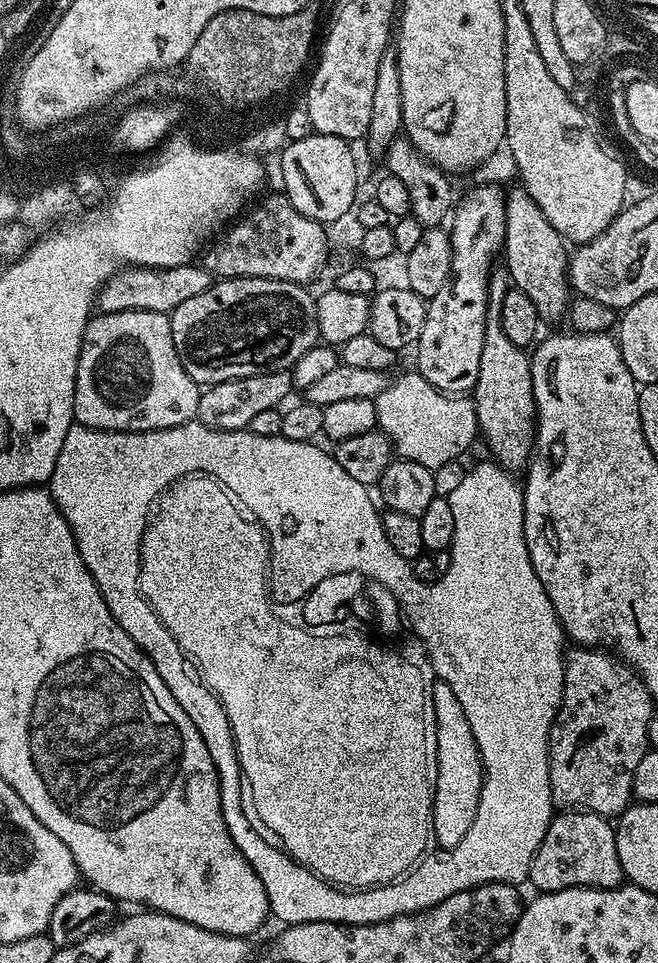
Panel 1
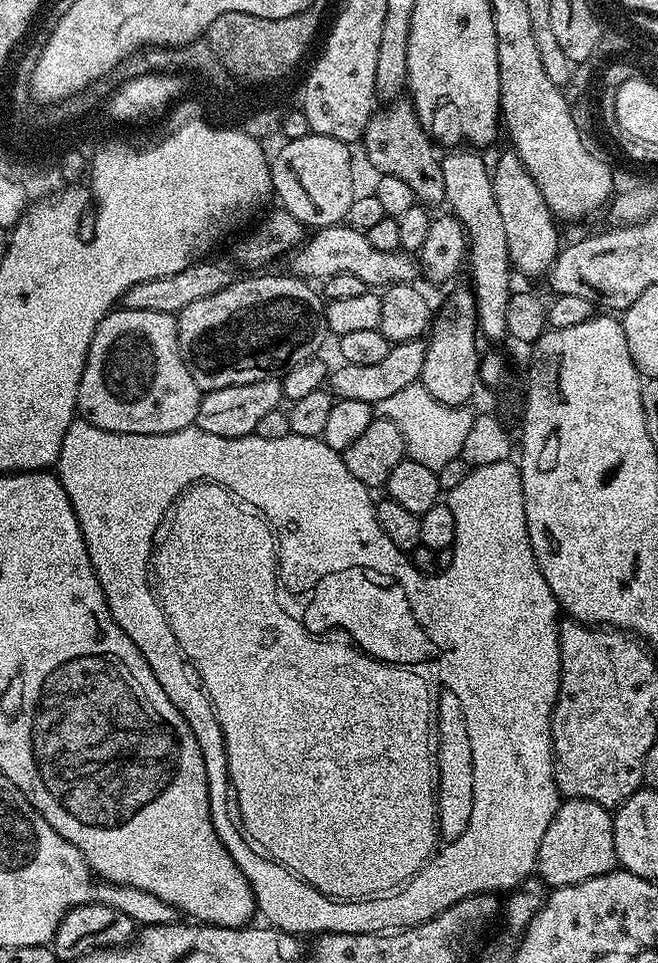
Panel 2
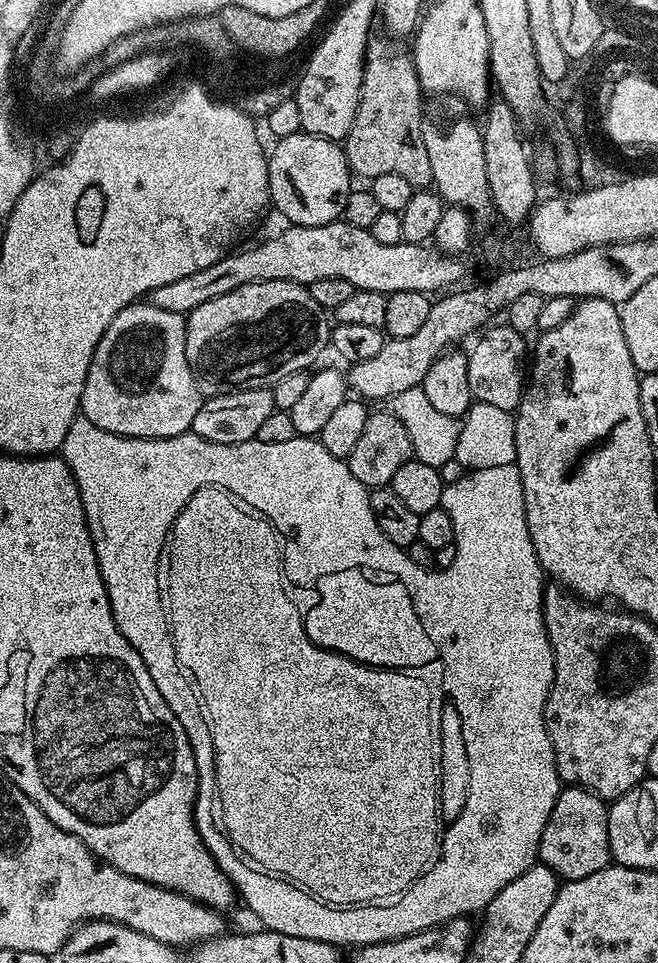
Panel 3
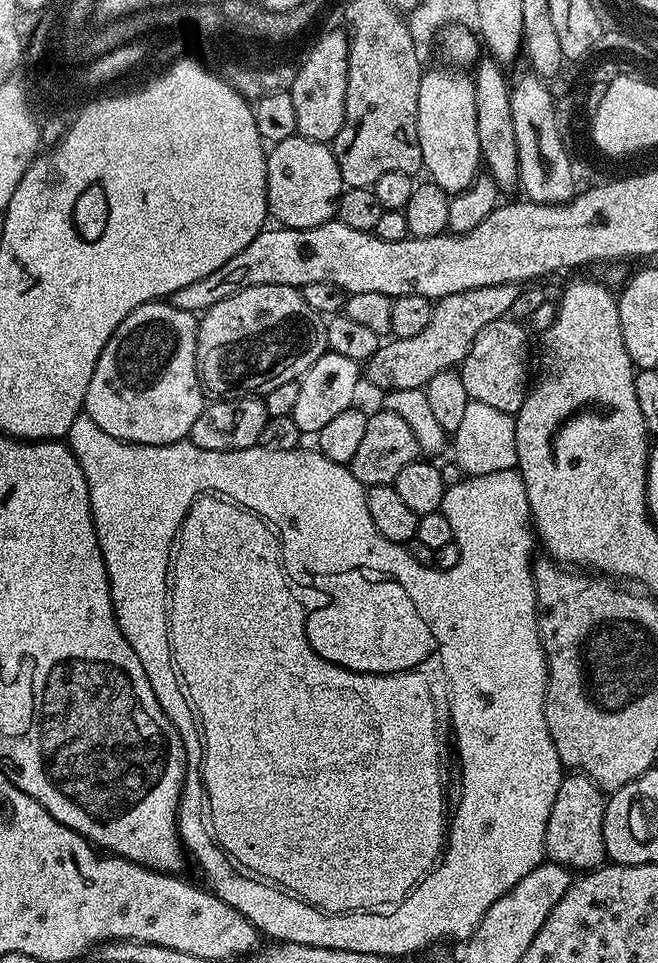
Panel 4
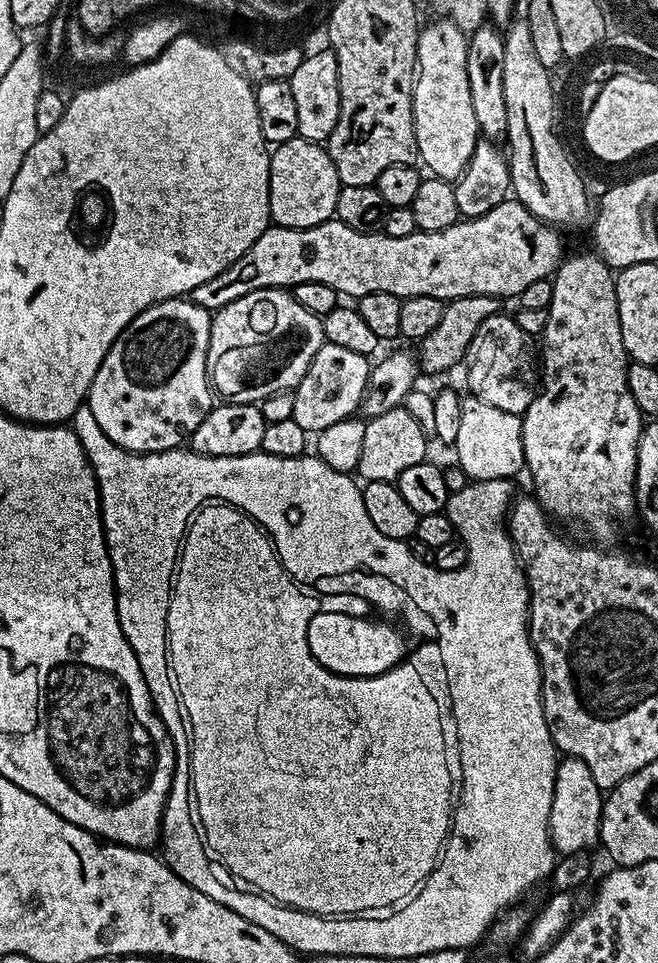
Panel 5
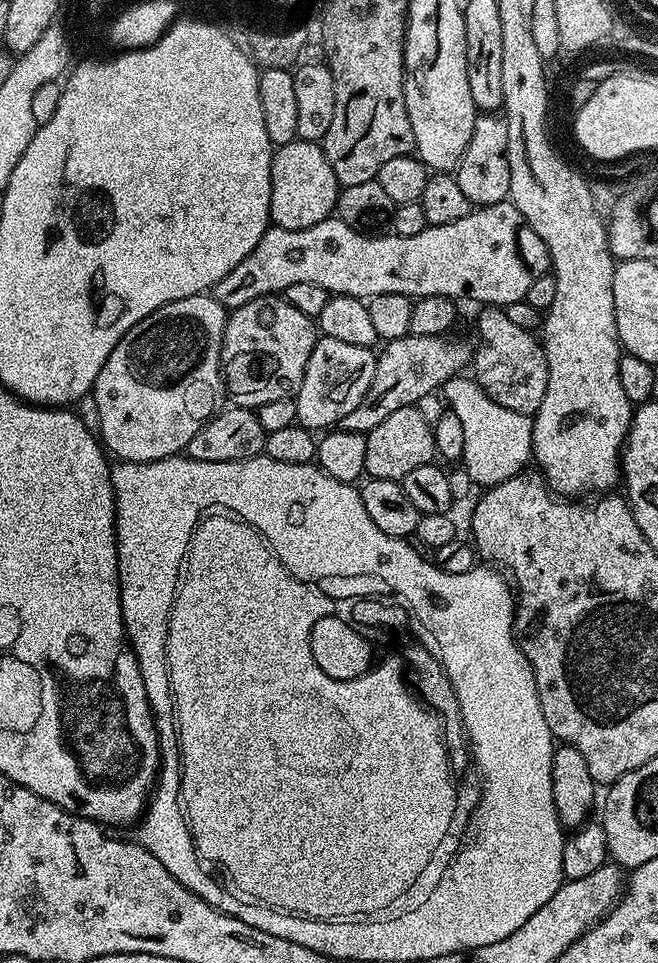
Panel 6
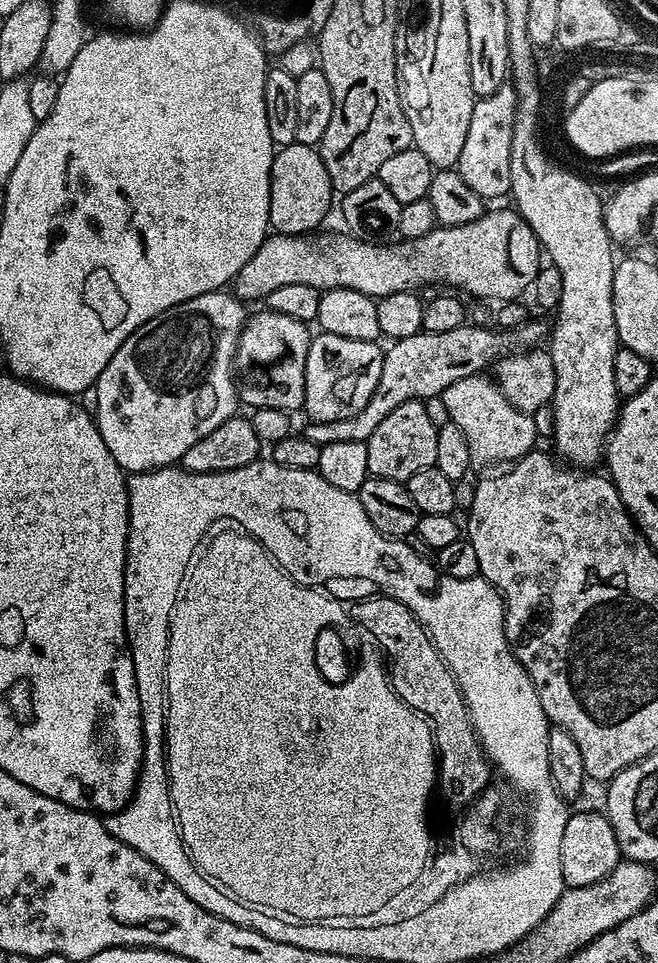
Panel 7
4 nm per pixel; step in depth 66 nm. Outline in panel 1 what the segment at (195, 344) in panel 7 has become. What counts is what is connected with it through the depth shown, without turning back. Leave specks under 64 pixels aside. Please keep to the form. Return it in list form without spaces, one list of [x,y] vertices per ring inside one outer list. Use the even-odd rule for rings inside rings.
[[[106,312],[89,319],[74,386],[75,423],[98,432],[149,432],[197,419],[201,385],[186,374],[174,346],[171,319],[162,312]]]

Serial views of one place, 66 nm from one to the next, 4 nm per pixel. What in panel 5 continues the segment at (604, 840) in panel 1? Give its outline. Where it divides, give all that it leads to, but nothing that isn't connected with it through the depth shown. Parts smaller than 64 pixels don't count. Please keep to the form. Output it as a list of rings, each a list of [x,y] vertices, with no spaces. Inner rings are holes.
[[[564,756],[556,765],[554,778],[554,798],[550,802],[548,819],[548,839],[561,857],[587,853],[587,848],[600,844],[600,823],[604,809],[605,793],[594,782],[586,762],[573,756]]]

